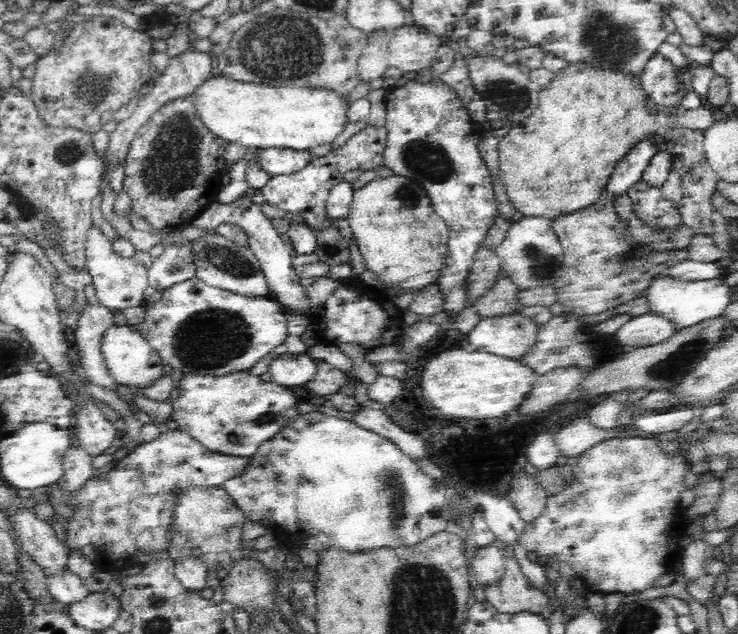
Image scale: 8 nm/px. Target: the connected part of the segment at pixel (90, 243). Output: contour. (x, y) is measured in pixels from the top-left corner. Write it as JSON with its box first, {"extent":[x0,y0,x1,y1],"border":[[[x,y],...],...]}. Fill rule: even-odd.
{"extent":[86,226,148,310],"border":[[[91,226],[86,232],[86,264],[88,274],[92,276],[92,284],[96,290],[98,302],[105,308],[113,310],[119,308],[134,308],[134,306],[145,306],[147,297],[144,292],[148,288],[148,268],[144,264],[137,264],[133,259],[121,259],[114,251],[112,243],[104,235],[100,226]]]}

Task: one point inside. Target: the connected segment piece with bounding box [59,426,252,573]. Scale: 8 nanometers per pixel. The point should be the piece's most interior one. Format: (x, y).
(127, 510)

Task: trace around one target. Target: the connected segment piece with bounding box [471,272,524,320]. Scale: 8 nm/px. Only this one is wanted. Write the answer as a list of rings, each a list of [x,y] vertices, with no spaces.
[[[501,273],[492,288],[472,303],[471,308],[478,314],[480,320],[512,316],[524,307],[522,301],[516,296],[519,288]]]

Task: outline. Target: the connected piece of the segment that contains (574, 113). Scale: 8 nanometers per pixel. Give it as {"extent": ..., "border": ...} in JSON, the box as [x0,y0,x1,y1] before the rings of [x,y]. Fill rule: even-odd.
{"extent":[498,64,722,221],"border":[[[568,64],[566,68],[556,72],[556,78],[554,82],[544,88],[539,94],[539,103],[538,106],[533,110],[532,114],[525,118],[524,120],[518,121],[509,126],[508,132],[500,140],[498,144],[498,168],[500,169],[500,176],[502,177],[502,182],[504,187],[506,187],[506,192],[508,193],[508,198],[510,199],[510,205],[516,208],[517,212],[520,212],[524,217],[543,217],[554,221],[555,219],[561,217],[570,217],[574,214],[582,213],[583,210],[588,209],[589,207],[595,206],[598,202],[604,197],[606,186],[608,185],[608,180],[614,172],[618,162],[622,160],[628,154],[628,151],[638,142],[643,140],[643,136],[647,135],[650,131],[658,131],[658,134],[664,133],[670,125],[680,125],[692,130],[700,130],[703,133],[716,126],[720,120],[722,120],[722,114],[712,110],[712,107],[702,104],[696,109],[682,109],[677,110],[676,112],[670,113],[656,113],[648,112],[646,106],[650,102],[651,98],[645,94],[645,91],[642,89],[642,86],[634,85],[634,78],[631,76],[625,76],[621,72],[611,72],[594,70],[589,68],[587,64]]]}

